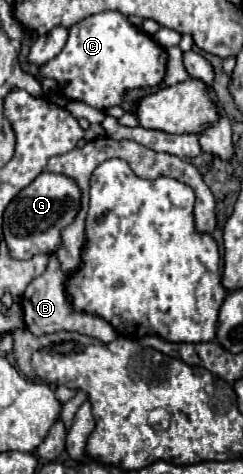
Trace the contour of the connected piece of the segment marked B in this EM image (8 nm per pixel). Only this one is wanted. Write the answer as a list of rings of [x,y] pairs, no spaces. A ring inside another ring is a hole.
[[[52,255],[50,261],[48,261],[48,267],[46,271],[34,279],[26,291],[24,291],[24,297],[22,297],[22,309],[24,309],[24,323],[26,323],[26,329],[30,333],[34,333],[36,337],[40,335],[48,335],[48,333],[54,333],[54,331],[78,331],[82,335],[88,335],[88,337],[96,337],[104,343],[108,341],[114,341],[118,335],[114,331],[114,327],[110,323],[106,323],[104,319],[96,317],[96,315],[88,315],[88,313],[76,313],[66,297],[66,291],[64,291],[64,279],[66,275],[60,271],[60,263],[58,259]]]

